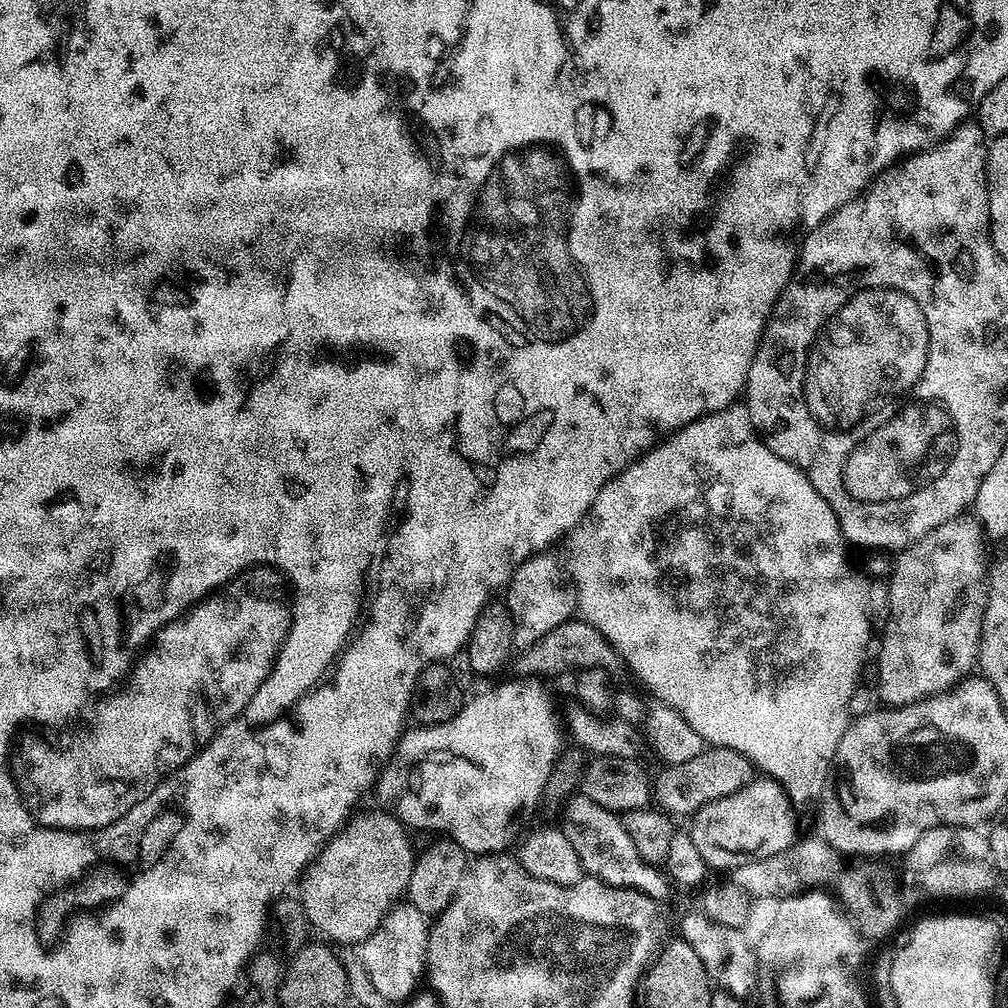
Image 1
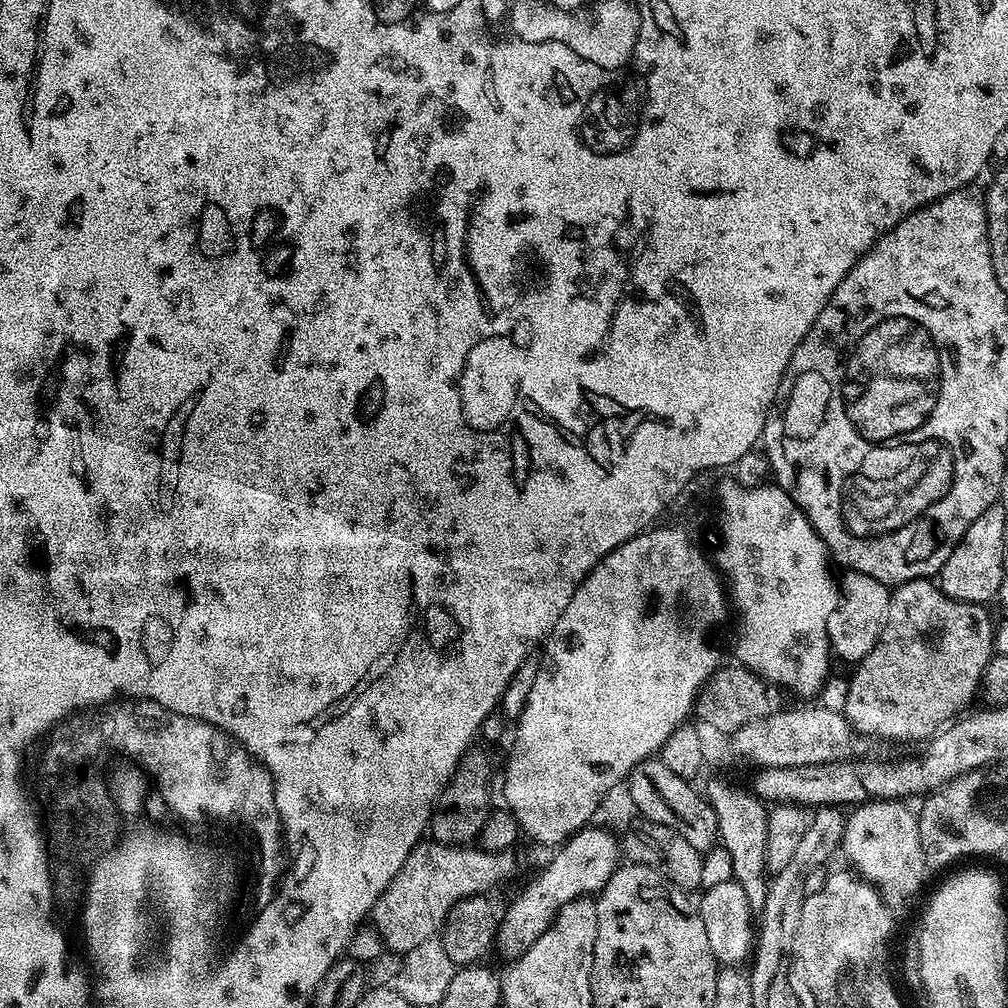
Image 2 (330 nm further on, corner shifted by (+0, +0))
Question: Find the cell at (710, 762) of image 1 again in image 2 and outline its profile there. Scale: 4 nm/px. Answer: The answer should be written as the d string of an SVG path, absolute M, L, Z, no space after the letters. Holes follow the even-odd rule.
M931 579L895 585L891 589L888 616L884 620L879 640L855 665L856 673L851 673L848 682L850 694L846 698L843 713L852 729L873 741L924 742L935 736L953 718L959 717L975 696L977 699L984 671L994 655L994 620L992 624L988 610L983 604L958 602L950 598L940 589L939 583Z

